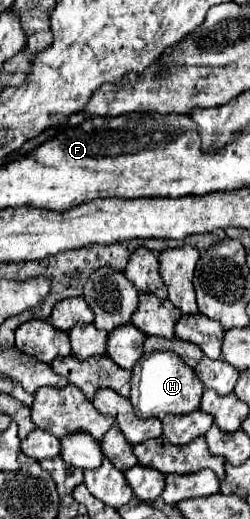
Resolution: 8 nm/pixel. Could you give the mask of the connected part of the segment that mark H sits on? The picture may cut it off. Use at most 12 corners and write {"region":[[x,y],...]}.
{"region":[[169,351],[131,369],[137,417],[199,409],[203,383]]}

